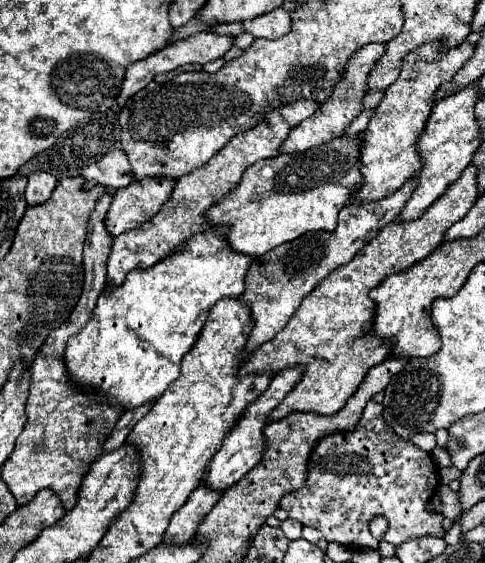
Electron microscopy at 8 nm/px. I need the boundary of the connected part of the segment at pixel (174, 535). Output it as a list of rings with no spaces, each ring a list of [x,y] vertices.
[[[207,485],[197,487],[187,499],[187,503],[171,517],[171,525],[163,541],[173,543],[177,539],[191,539],[197,531],[197,525],[205,519],[205,515],[219,501],[219,497],[221,497],[221,491],[217,489],[211,489]]]

